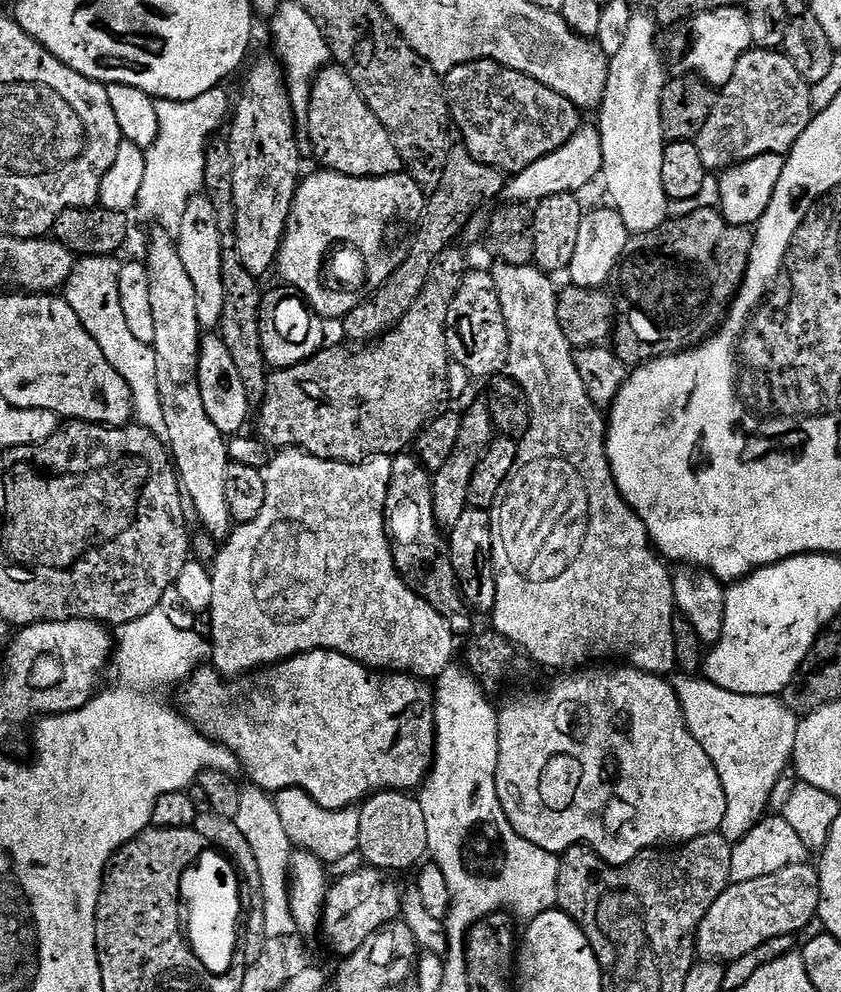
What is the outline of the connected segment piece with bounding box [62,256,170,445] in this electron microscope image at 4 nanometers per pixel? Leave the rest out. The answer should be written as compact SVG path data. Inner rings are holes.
M116 256L81 257L77 259L62 294L82 322L83 328L98 342L110 366L122 374L125 382L130 385L135 421L150 430L160 442L169 445L170 430L158 391L157 354L151 345L138 341L127 325L118 289L121 266L122 262Z

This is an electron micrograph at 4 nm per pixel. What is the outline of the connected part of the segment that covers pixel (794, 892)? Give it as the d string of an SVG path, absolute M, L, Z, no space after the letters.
M808 862L792 864L777 873L766 874L765 877L754 878L753 881L741 884L729 883L728 889L718 897L714 906L702 918L700 928L696 932L696 951L701 957L715 958L720 962L731 962L742 958L742 954L750 954L758 946L770 942L770 938L779 936L795 937L811 920L817 919L820 911L820 873Z

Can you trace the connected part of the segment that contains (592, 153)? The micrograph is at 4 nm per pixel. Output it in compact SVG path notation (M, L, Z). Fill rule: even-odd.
M582 126L564 146L540 158L519 174L509 177L500 196L505 203L531 205L553 197L554 194L578 194L590 185L595 177L597 179L602 174L603 165L599 129L594 126Z

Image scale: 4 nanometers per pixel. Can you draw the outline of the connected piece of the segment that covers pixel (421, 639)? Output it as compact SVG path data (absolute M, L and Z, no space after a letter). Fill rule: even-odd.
M295 446L277 451L269 459L268 467L263 469L266 482L266 506L262 506L262 514L254 518L254 522L236 524L227 537L228 545L217 551L216 559L210 571L214 582L214 598L210 609L212 616L212 636L210 635L210 660L217 672L225 678L240 678L245 674L255 673L261 668L278 664L303 652L313 652L316 648L326 648L329 652L340 652L358 663L373 670L403 672L429 682L435 681L453 663L452 655L456 652L458 637L450 630L446 618L434 610L434 606L426 603L409 588L400 576L392 557L392 546L388 539L388 530L384 526L384 507L386 494L390 486L392 473L392 457L370 456L358 464L344 464L340 460L324 460L320 456L309 456L302 448Z

